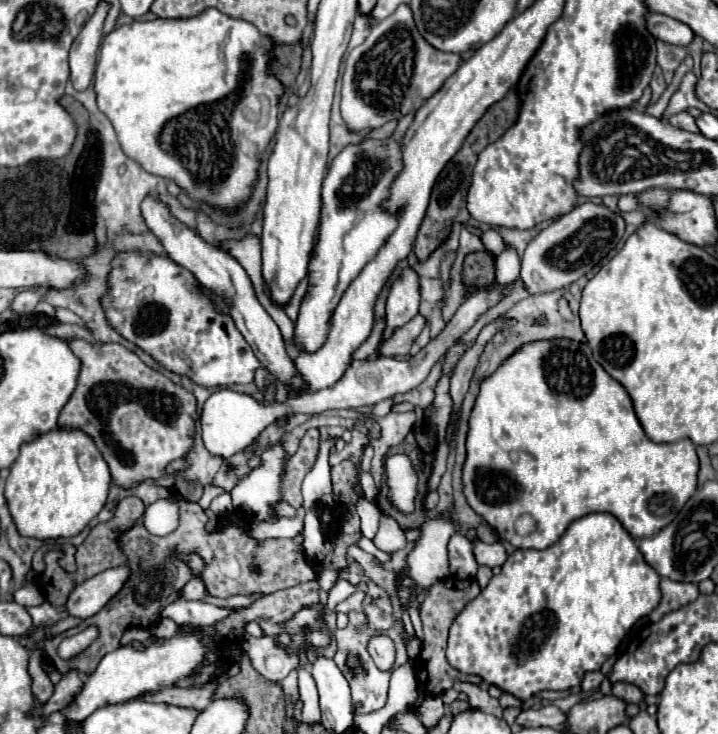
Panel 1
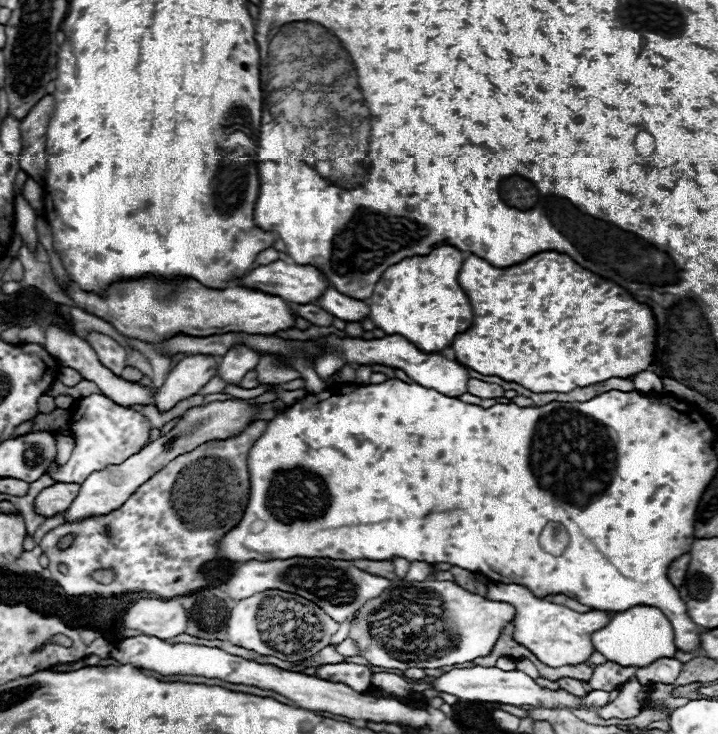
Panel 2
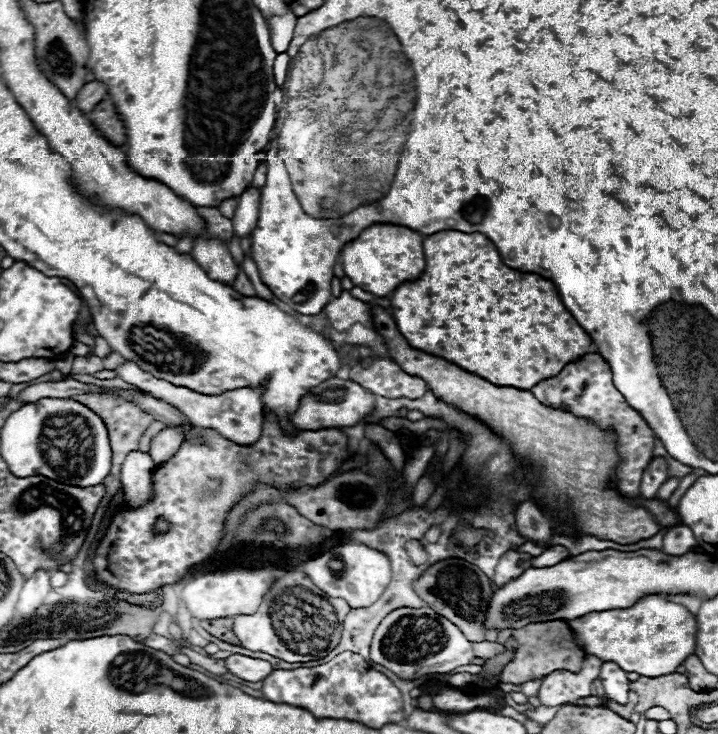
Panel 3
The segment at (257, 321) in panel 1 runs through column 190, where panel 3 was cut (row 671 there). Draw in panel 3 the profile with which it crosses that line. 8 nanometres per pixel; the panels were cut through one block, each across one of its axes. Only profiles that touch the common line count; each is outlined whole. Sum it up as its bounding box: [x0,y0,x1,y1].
[226,654,274,682]

